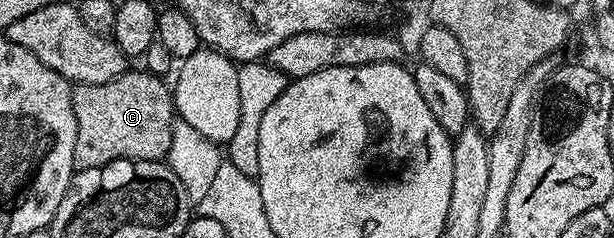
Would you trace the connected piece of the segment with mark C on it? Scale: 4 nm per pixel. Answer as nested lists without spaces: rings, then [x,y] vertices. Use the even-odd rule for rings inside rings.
[[[126,71],[107,83],[98,85],[72,86],[73,110],[75,111],[75,155],[73,168],[100,169],[112,161],[160,161],[164,162],[172,143],[172,131],[175,124],[173,108],[173,90],[160,76],[146,71],[132,73]]]

